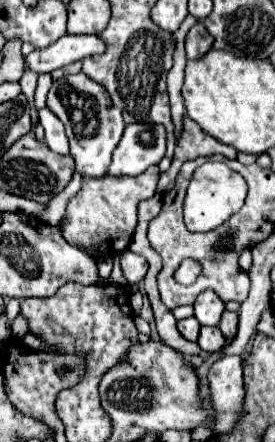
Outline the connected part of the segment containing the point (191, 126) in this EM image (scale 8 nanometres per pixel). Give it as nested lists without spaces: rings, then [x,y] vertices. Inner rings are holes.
[[[184,116],[182,118],[182,132],[180,132],[180,138],[176,140],[176,152],[174,152],[170,170],[160,175],[157,192],[164,194],[174,187],[178,170],[184,162],[194,160],[198,156],[208,156],[208,154],[224,154],[226,158],[236,158],[238,152],[236,152],[236,148],[232,148],[228,144],[220,144],[218,140],[214,140],[192,118]]]

